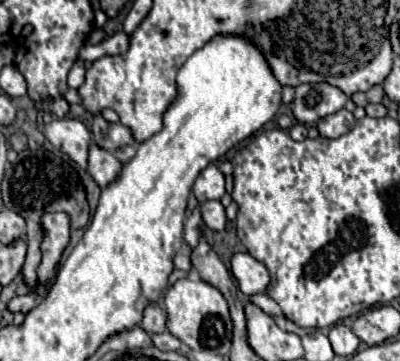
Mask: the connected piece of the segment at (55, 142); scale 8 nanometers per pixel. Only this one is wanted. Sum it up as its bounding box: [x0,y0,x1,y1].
[44,118,90,168]

